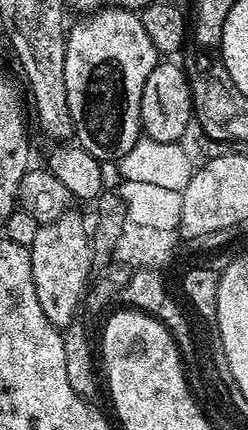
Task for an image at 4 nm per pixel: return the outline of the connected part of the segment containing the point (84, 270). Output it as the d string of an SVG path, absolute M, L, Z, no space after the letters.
M65 213L48 223L41 223L38 233L34 233L34 241L28 252L38 305L42 305L42 313L46 313L46 317L57 329L68 328L77 318L76 309L79 305L81 308L82 298L93 274L94 256L89 232L86 227L84 231L83 221L72 214Z

